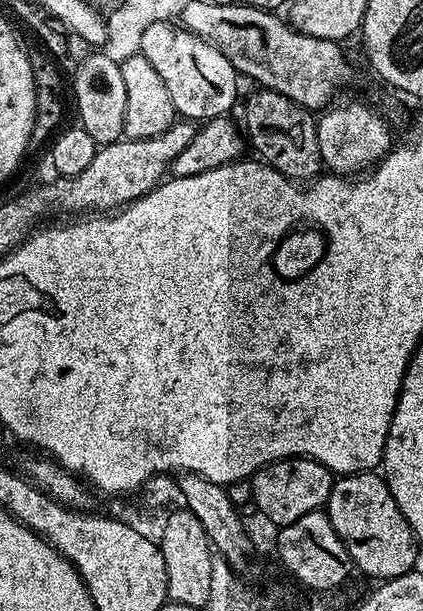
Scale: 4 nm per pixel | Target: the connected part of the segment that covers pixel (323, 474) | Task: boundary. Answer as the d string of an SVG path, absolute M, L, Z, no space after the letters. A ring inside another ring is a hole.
M296 458L294 460L279 460L276 464L269 464L266 468L250 477L252 484L252 501L254 507L259 507L259 512L267 520L272 520L275 526L282 526L289 522L297 522L301 514L318 512L324 507L331 493L333 474L321 462L306 458Z

